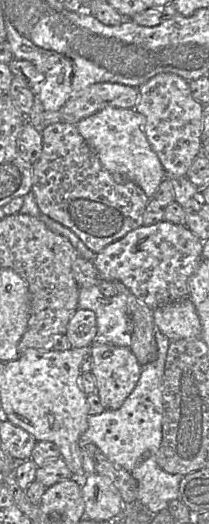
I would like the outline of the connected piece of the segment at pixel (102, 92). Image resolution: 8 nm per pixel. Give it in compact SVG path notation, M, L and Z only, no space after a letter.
M109 82L96 83L73 94L59 113L61 121L77 125L107 107L135 108L138 99L138 88Z

